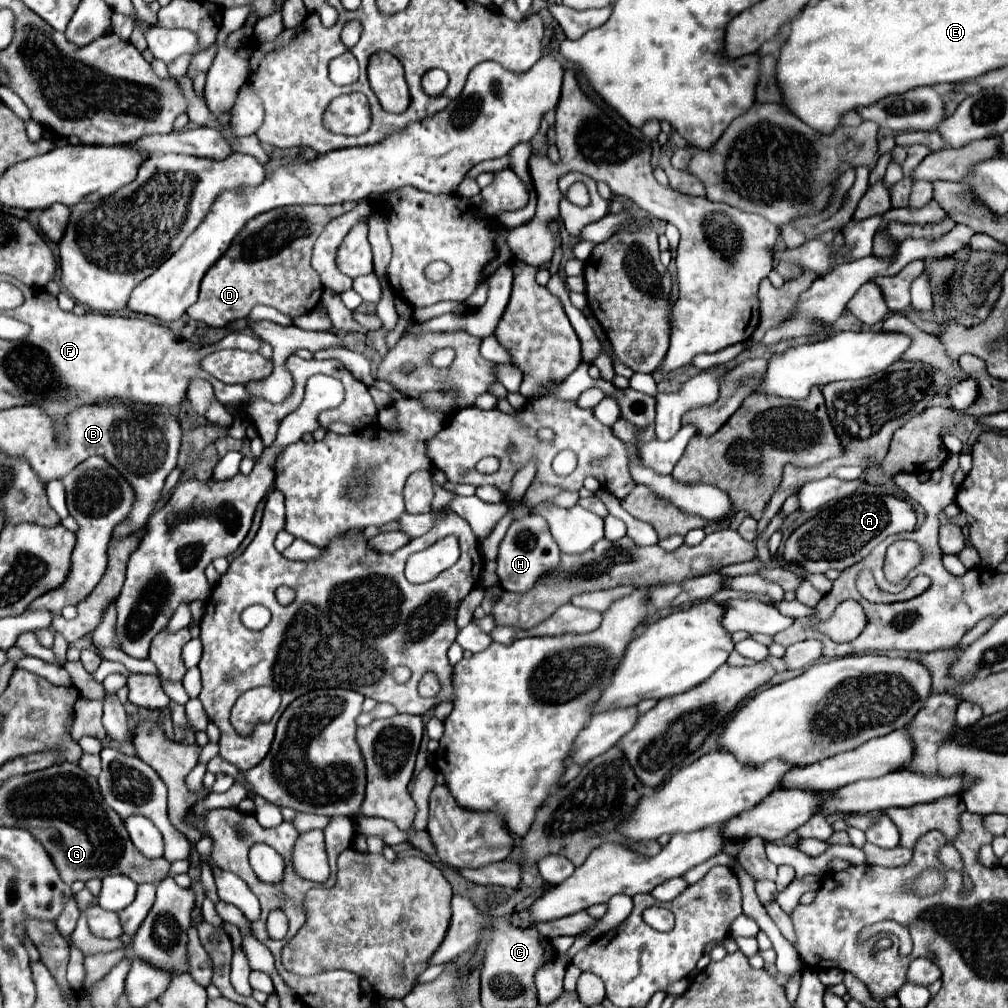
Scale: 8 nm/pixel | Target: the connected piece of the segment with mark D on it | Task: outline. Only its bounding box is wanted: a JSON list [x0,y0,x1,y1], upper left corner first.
[187,201,355,327]

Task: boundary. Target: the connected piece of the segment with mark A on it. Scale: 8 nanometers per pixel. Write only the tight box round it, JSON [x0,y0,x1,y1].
[783,493,917,573]

